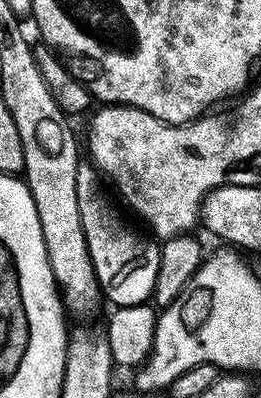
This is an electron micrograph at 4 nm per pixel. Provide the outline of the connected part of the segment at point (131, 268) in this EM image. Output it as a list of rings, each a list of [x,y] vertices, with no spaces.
[[[90,162],[79,165],[79,202],[83,204],[83,231],[87,235],[87,248],[91,251],[91,260],[99,278],[99,290],[113,305],[150,304],[155,294],[157,273],[161,273],[161,247],[154,238],[146,234],[138,235],[121,216],[115,212],[113,204],[103,192],[104,180]]]

